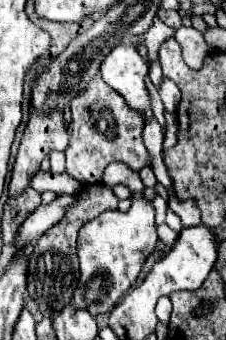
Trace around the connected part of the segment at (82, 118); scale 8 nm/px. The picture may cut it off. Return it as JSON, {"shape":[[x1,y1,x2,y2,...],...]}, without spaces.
{"shape":[[97,74,97,78,93,78,93,82,89,82,89,86,83,90,83,94,77,94,77,98,73,98,73,102,71,102,69,146,65,150,65,154,67,154,67,174,71,178,79,180,83,186,89,186,89,184,101,182,103,170,109,162,123,162,131,170,139,172,145,164,149,164,149,152,147,152,147,148,143,144,143,138,141,138,143,124,145,124,145,120,141,118,141,114,137,114,137,110,129,108,129,104,109,84,103,82,101,74]]}

